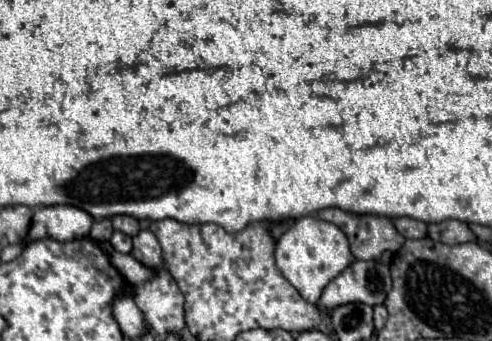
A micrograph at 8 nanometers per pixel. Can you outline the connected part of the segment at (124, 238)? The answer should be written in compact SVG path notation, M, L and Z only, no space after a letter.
M114 231L110 243L112 243L112 247L114 247L116 251L120 251L120 253L130 253L130 251L132 251L132 239L130 239L128 235L120 233L120 231Z

